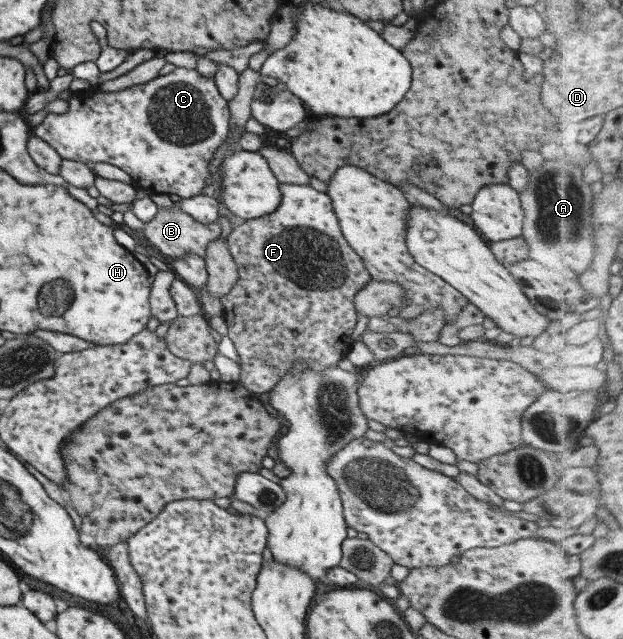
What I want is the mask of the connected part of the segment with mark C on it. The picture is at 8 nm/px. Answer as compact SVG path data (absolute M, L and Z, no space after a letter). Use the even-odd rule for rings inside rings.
M176 67L170 73L165 75L157 75L144 83L131 85L128 89L124 88L120 91L102 91L101 89L88 89L78 93L77 96L70 96L67 100L68 107L66 112L54 114L48 112L43 121L40 121L36 127L30 131L31 135L39 137L45 141L54 151L61 157L61 159L76 159L82 163L110 163L118 169L122 169L124 173L130 175L133 184L145 190L148 194L171 194L178 195L180 198L191 198L200 194L200 190L210 181L209 171L207 165L211 155L215 149L226 139L229 135L229 109L227 108L227 101L219 94L212 78L201 76L195 69L186 67Z

